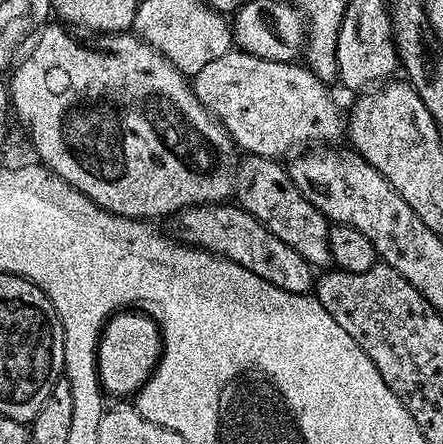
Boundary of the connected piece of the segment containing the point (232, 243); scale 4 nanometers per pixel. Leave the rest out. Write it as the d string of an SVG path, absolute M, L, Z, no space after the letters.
M237 203L197 204L194 208L175 212L172 223L172 236L175 241L236 262L244 266L244 270L252 270L252 274L272 282L272 286L280 286L280 290L304 296L315 287L316 272L312 265L304 258L300 258L300 254L296 254L292 246L280 242L276 234L272 234L255 216L248 214L245 208Z

